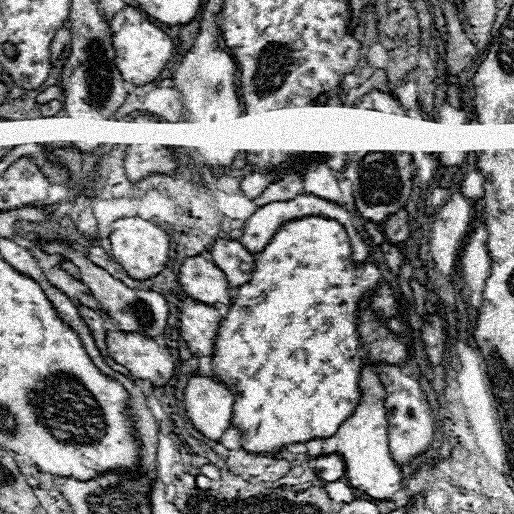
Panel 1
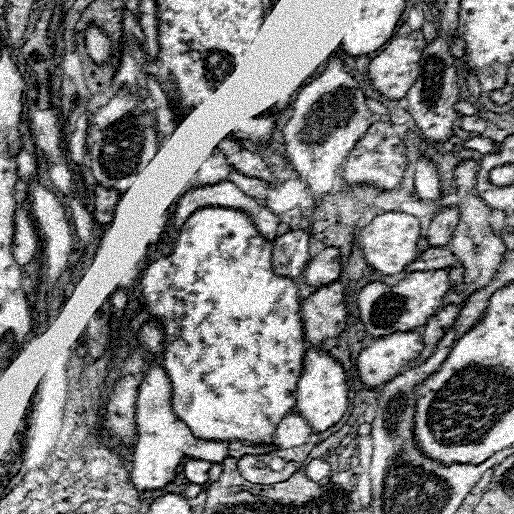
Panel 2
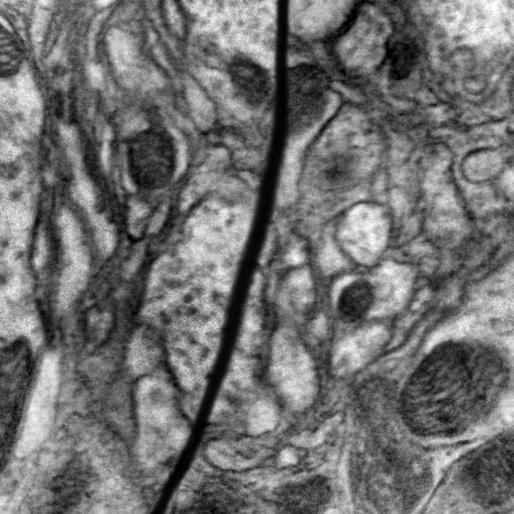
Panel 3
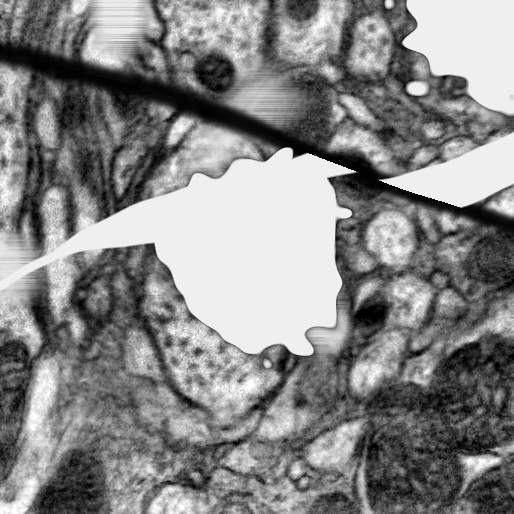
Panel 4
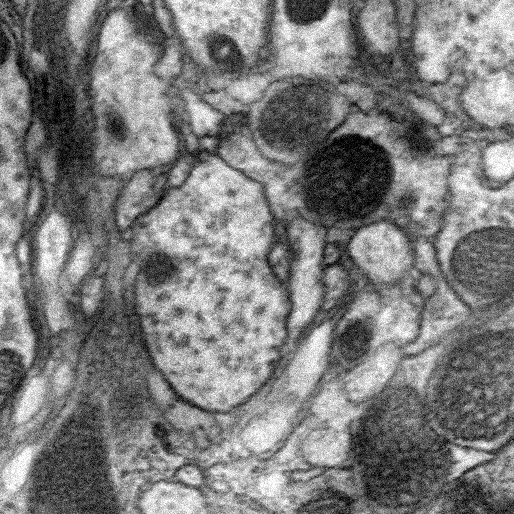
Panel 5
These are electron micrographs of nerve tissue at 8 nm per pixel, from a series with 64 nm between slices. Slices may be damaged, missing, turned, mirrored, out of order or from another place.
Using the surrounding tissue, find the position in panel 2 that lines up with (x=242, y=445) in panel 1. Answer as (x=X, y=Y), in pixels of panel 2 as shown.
(x=289, y=442)

